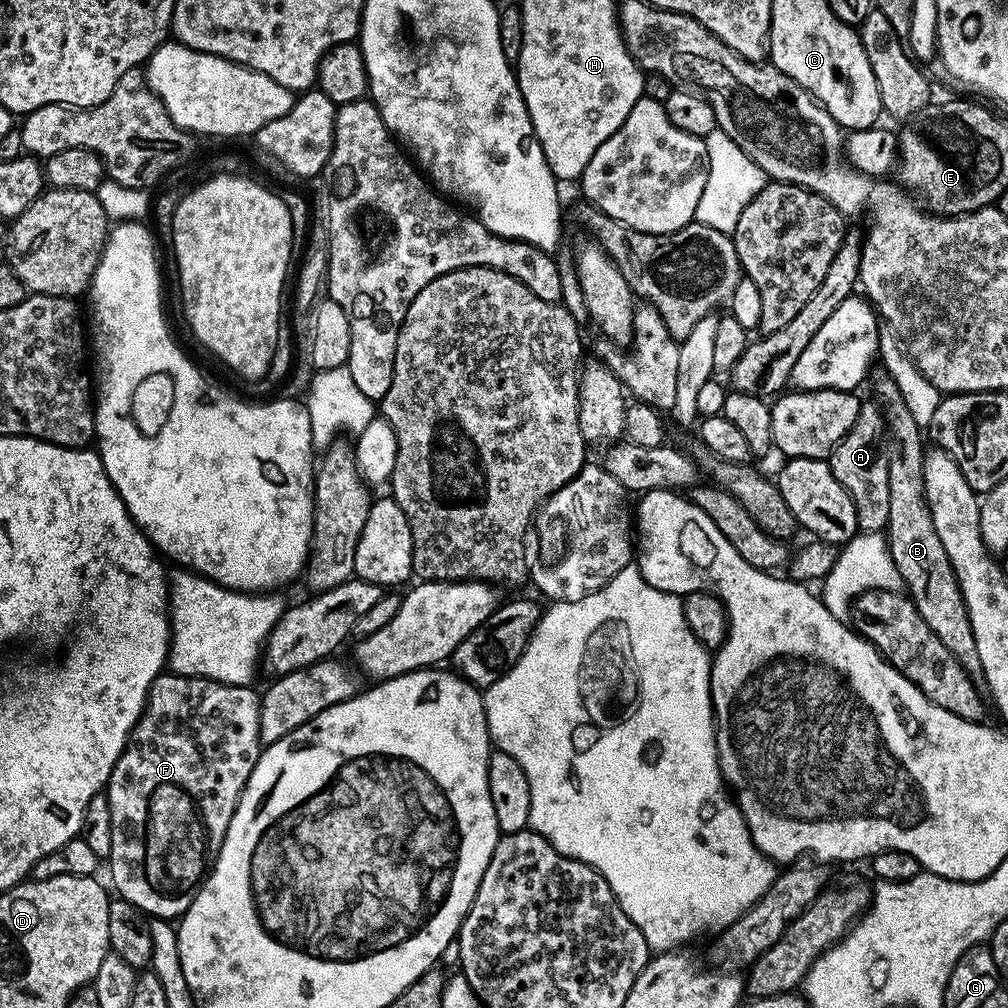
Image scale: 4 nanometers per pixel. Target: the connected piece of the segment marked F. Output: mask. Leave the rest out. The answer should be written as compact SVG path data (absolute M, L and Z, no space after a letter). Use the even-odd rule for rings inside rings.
M162 674L148 691L148 700L144 703L144 713L140 716L130 735L124 753L118 758L114 770L106 785L106 795L110 802L110 854L106 868L112 871L111 887L116 887L115 895L121 900L130 902L135 908L152 918L169 922L183 916L184 911L194 902L196 892L215 864L222 842L226 838L226 830L230 826L230 818L234 818L234 810L240 801L242 790L258 762L262 745L260 742L260 697L255 687L242 684L223 684L217 680L207 680L201 676L177 676Z

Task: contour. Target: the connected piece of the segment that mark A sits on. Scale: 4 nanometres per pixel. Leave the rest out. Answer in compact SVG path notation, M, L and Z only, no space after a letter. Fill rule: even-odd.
M876 402L861 403L854 426L832 448L827 462L832 468L834 478L850 494L854 502L856 526L860 532L883 533L890 518L890 478L888 477L888 453L890 433L881 405Z

